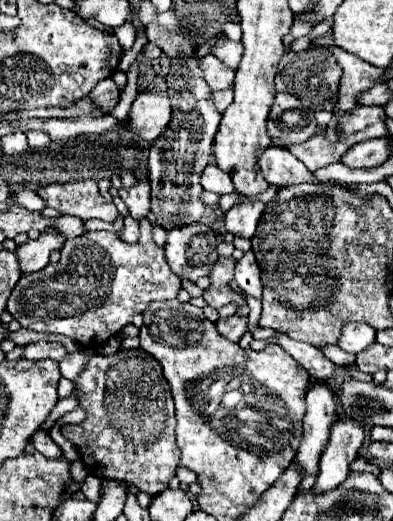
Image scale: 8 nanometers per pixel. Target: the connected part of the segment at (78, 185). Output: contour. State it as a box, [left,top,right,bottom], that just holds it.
[37,179,117,223]

